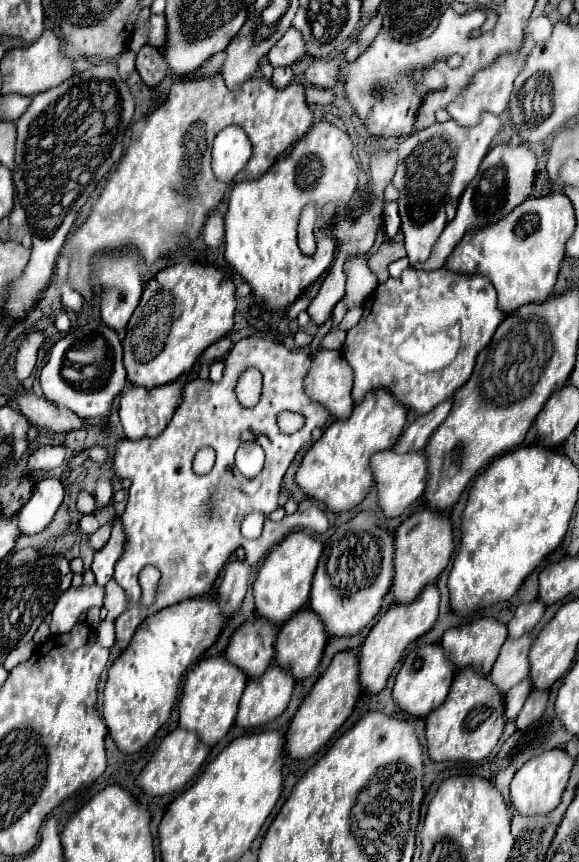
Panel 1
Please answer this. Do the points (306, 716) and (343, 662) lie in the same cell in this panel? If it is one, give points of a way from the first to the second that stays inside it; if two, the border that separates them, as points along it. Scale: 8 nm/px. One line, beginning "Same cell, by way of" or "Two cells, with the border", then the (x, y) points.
Same cell, by way of (323, 690)

